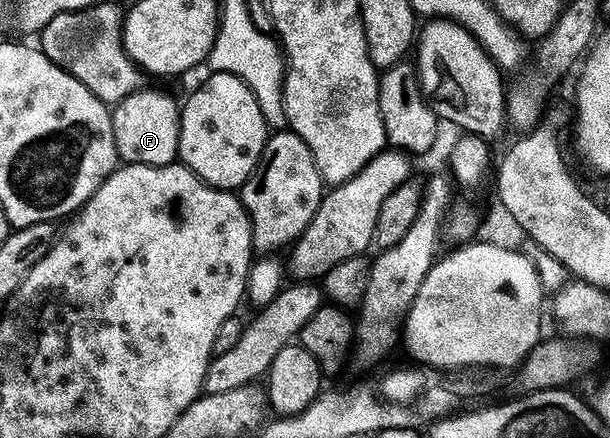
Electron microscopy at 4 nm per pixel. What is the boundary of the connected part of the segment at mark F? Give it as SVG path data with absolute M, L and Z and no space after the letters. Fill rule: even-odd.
M135 90L111 107L116 156L124 164L171 166L180 153L180 106L160 90Z

